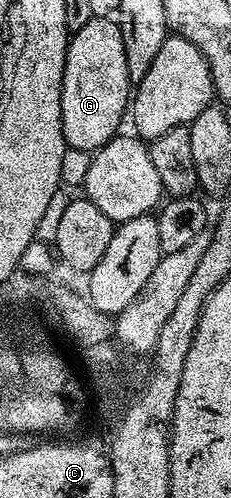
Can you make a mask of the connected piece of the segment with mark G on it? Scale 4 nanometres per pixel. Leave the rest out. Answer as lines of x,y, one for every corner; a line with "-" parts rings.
93,17
86,27
82,27
78,32
71,34
68,39
68,50
66,51
66,67
64,68
64,78
62,79
62,131
64,132
64,142
70,149
82,149
95,151
103,147
111,137
117,136
121,132
120,124
125,124
126,114
130,109
130,82
126,71
126,43
122,43
122,31
119,24
112,17

